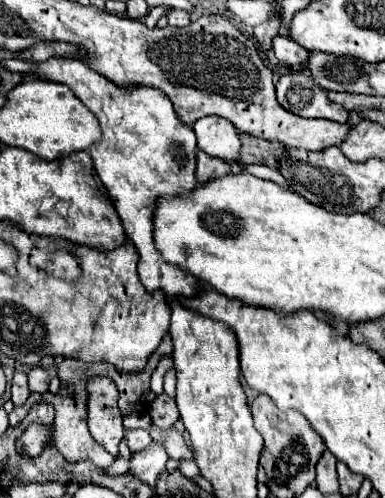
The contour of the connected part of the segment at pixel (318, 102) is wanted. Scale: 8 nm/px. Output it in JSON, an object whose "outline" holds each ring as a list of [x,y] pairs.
{"outline":[[[308,70],[284,74],[276,84],[276,98],[284,110],[302,118],[326,118],[334,122],[348,120],[346,108],[330,102],[326,90],[310,78]]]}

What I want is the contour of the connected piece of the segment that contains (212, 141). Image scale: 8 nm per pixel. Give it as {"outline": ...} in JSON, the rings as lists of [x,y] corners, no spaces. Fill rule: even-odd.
{"outline":[[[204,116],[194,124],[198,148],[208,156],[222,160],[238,160],[240,138],[234,124],[220,116]]]}

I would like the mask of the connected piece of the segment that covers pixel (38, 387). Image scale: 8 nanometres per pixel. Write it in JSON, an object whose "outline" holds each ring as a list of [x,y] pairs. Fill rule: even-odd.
{"outline":[[[36,366],[28,372],[28,384],[30,384],[30,392],[48,392],[48,386],[50,386],[50,374]]]}

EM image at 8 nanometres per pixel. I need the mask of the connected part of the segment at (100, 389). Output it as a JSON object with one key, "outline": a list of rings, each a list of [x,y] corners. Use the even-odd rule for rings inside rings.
{"outline":[[[94,376],[86,382],[86,392],[88,392],[88,426],[90,426],[90,434],[94,436],[96,442],[100,442],[112,456],[118,456],[118,444],[122,440],[122,414],[116,406],[118,400],[118,390],[114,386],[114,382],[106,376]]]}

